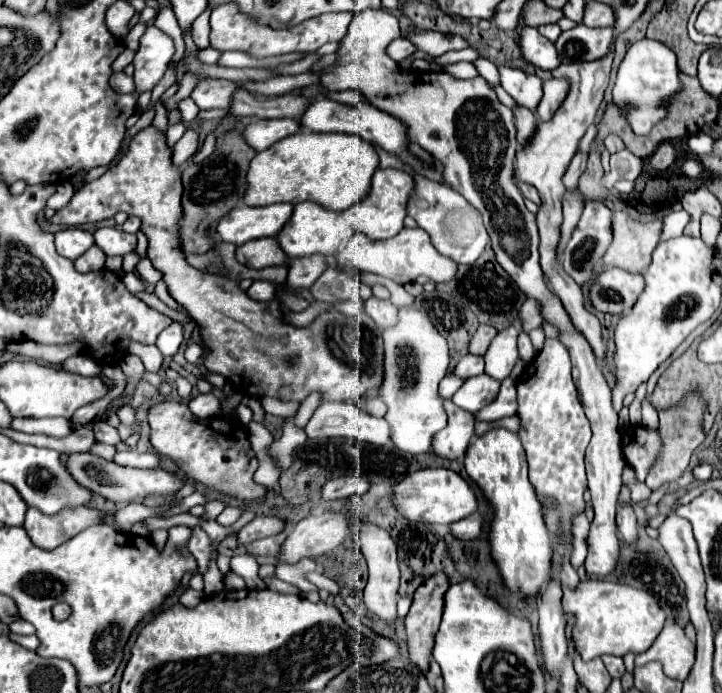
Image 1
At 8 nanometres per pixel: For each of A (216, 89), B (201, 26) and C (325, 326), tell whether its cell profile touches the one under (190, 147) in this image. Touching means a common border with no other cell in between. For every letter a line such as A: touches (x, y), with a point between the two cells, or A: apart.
A: apart
B: apart
C: touches (173, 162)

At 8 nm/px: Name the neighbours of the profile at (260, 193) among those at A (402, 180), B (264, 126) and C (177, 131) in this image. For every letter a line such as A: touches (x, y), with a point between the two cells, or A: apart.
A: touches (346, 207)
B: touches (278, 141)
C: apart

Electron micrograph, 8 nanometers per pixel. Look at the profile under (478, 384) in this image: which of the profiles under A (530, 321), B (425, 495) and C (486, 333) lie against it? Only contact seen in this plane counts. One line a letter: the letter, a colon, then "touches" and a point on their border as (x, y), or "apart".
A: apart
B: apart
C: apart

